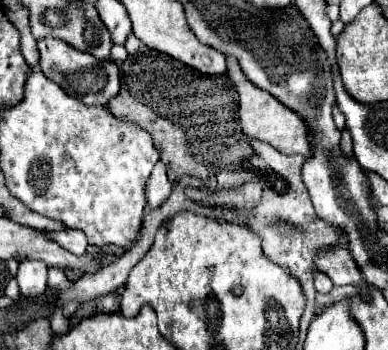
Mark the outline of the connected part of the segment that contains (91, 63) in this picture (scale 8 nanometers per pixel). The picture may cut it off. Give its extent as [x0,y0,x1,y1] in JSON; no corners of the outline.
[38,37,120,107]

